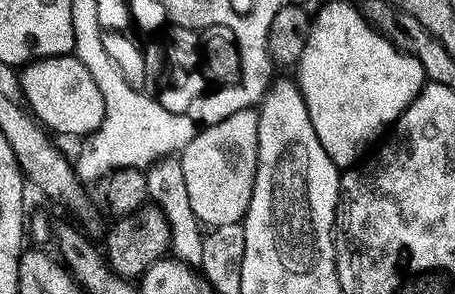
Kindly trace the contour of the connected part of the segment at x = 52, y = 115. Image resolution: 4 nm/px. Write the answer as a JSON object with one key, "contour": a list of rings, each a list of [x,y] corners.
{"contour":[[[75,55],[41,57],[25,64],[19,70],[20,91],[31,116],[45,130],[56,133],[73,133],[77,139],[88,137],[103,121],[105,103],[94,75]]]}

